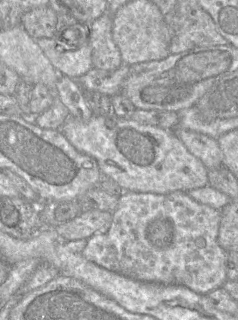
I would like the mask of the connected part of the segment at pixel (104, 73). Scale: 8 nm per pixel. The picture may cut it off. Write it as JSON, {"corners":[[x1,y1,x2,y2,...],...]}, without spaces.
{"corners":[[123,62,112,71,92,67,85,74,73,79,83,90,93,90,111,97,120,92,129,69,130,65]]}

